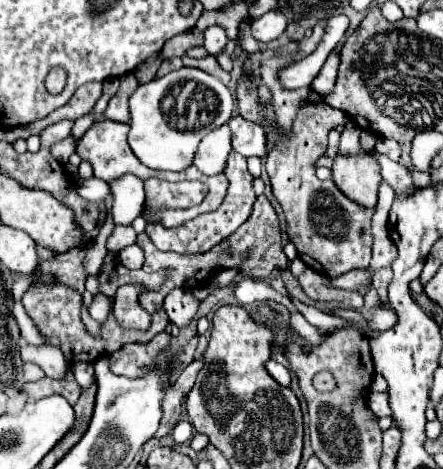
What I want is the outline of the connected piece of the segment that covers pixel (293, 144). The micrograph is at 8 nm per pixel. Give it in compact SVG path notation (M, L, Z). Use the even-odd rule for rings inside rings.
M305 102L293 122L293 136L281 134L281 144L275 146L279 150L271 148L273 152L269 152L265 162L273 194L285 210L289 240L295 244L299 258L325 276L341 276L353 268L367 268L373 252L373 210L361 208L345 198L331 180L319 180L315 176L315 160L327 150L327 132L343 122L347 122L343 110L325 102Z

